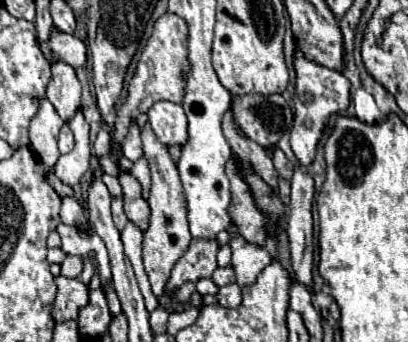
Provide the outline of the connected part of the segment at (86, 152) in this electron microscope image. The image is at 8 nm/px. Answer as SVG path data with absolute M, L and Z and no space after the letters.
M77 110L75 116L69 120L69 128L75 136L73 150L69 154L59 156L57 164L53 166L53 172L63 184L75 186L81 180L81 176L89 170L89 158L91 158L89 124L85 122L81 110Z

